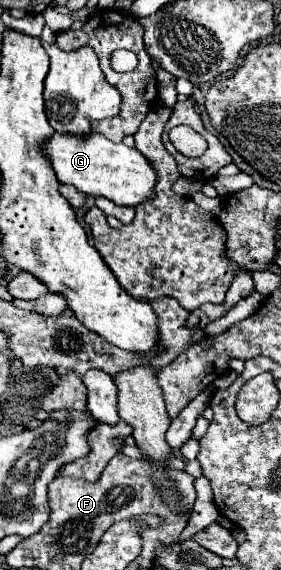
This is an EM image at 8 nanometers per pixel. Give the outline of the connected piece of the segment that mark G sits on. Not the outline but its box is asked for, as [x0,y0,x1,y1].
[41,132,155,206]

